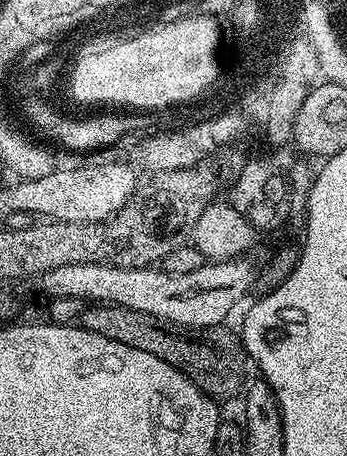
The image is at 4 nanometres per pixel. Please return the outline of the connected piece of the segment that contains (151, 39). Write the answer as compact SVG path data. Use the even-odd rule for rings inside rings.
M207 18L199 20L187 20L181 24L175 24L171 19L163 20L163 23L154 23L148 33L133 42L127 42L123 46L117 46L109 52L84 52L79 56L80 60L70 65L71 96L79 104L113 104L126 106L133 110L136 104L165 104L171 100L181 100L197 94L205 84L211 82L215 76L215 49L217 32L215 24Z

